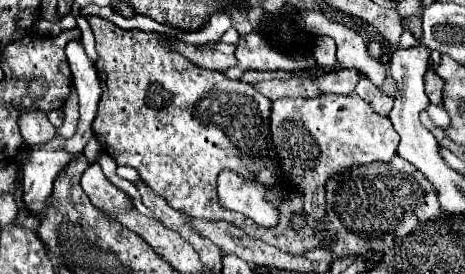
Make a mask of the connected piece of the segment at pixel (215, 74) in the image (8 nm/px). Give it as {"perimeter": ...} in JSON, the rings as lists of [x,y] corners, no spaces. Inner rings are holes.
{"perimeter":[[[87,17],[87,21],[95,33],[99,53],[95,67],[103,93],[97,117],[93,121],[93,133],[103,151],[109,153],[117,165],[135,167],[155,195],[163,197],[173,209],[183,211],[185,215],[201,219],[225,219],[237,227],[249,225],[247,229],[253,233],[253,237],[259,237],[265,243],[275,245],[291,255],[301,255],[305,249],[315,249],[313,241],[309,241],[309,229],[289,229],[289,221],[281,221],[281,225],[267,229],[257,227],[247,217],[241,217],[239,213],[221,209],[221,205],[217,205],[217,173],[221,169],[233,169],[237,173],[245,173],[247,177],[261,175],[261,181],[265,181],[265,185],[273,185],[273,181],[281,179],[277,159],[273,157],[273,145],[269,141],[271,99],[255,91],[249,83],[231,81],[219,71],[207,71],[193,65],[187,57],[169,47],[169,41],[173,41],[173,37],[165,33],[139,29],[127,31],[103,17]]]}

